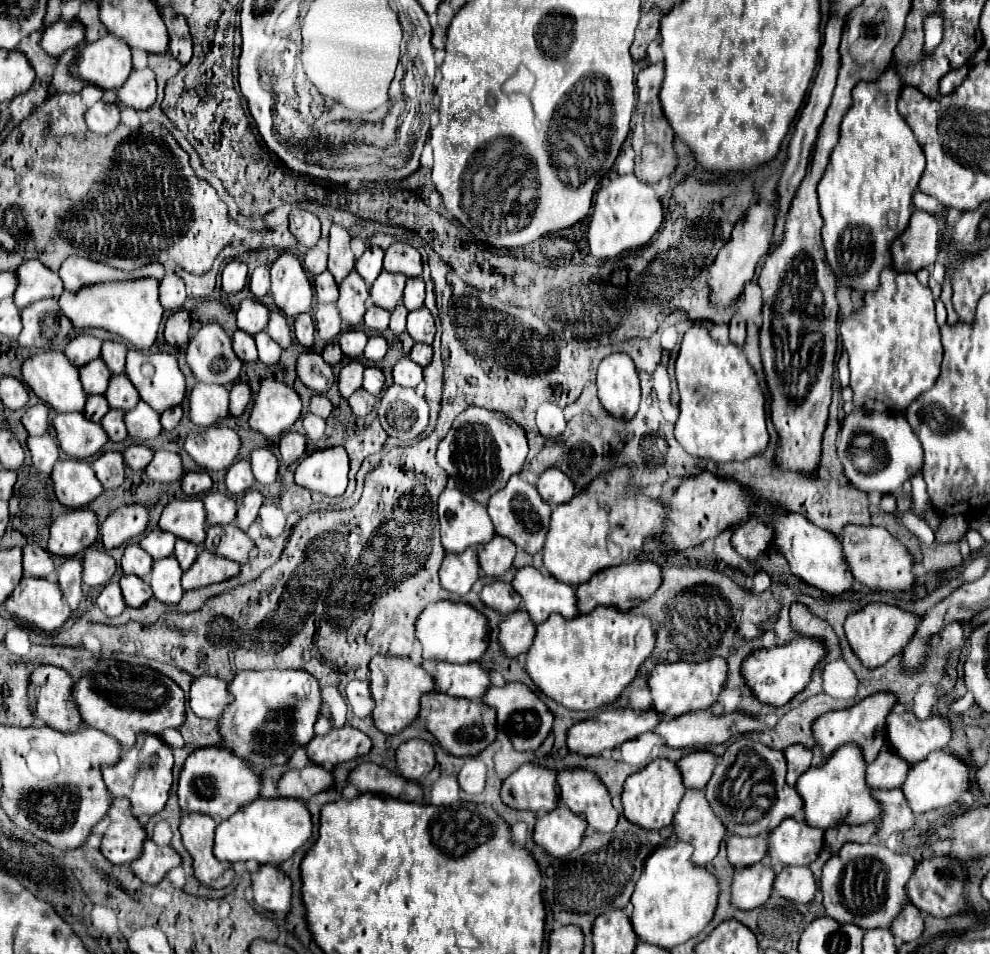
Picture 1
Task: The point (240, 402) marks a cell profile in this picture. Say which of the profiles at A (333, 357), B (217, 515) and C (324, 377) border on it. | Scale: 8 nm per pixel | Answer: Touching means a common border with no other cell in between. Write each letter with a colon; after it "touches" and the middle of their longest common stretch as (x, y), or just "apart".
A: apart
B: apart
C: apart

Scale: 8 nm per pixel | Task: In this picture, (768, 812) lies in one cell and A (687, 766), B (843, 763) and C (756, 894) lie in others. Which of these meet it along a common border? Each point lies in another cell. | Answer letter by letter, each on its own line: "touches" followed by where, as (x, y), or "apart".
A: touches (711, 774)
B: touches (800, 800)
C: apart

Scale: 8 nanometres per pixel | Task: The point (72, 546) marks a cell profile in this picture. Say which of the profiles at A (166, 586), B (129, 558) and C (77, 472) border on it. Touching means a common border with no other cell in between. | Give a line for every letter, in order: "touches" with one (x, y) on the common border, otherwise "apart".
A: apart
B: apart
C: touches (77, 508)

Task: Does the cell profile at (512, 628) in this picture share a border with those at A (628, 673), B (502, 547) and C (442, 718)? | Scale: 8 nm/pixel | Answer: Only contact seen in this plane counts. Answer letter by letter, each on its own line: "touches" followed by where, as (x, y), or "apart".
A: touches (531, 640)
B: apart
C: apart

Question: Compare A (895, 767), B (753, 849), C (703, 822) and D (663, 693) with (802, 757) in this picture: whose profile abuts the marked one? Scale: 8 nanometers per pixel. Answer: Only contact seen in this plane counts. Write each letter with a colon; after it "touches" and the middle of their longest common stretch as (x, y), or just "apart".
A: apart
B: apart
C: apart
D: apart

